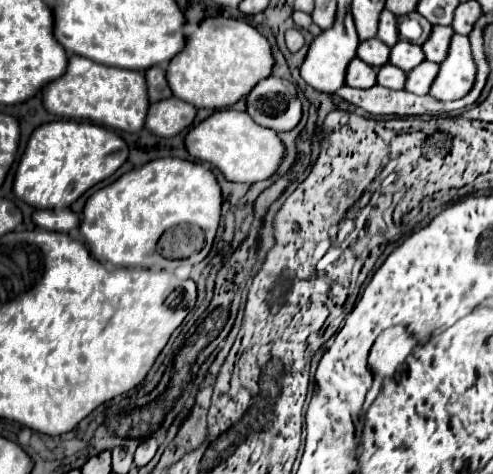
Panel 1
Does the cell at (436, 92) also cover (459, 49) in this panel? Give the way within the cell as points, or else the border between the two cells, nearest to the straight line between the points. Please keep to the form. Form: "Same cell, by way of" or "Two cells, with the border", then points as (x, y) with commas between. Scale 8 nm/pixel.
Same cell, by way of (450, 70)

